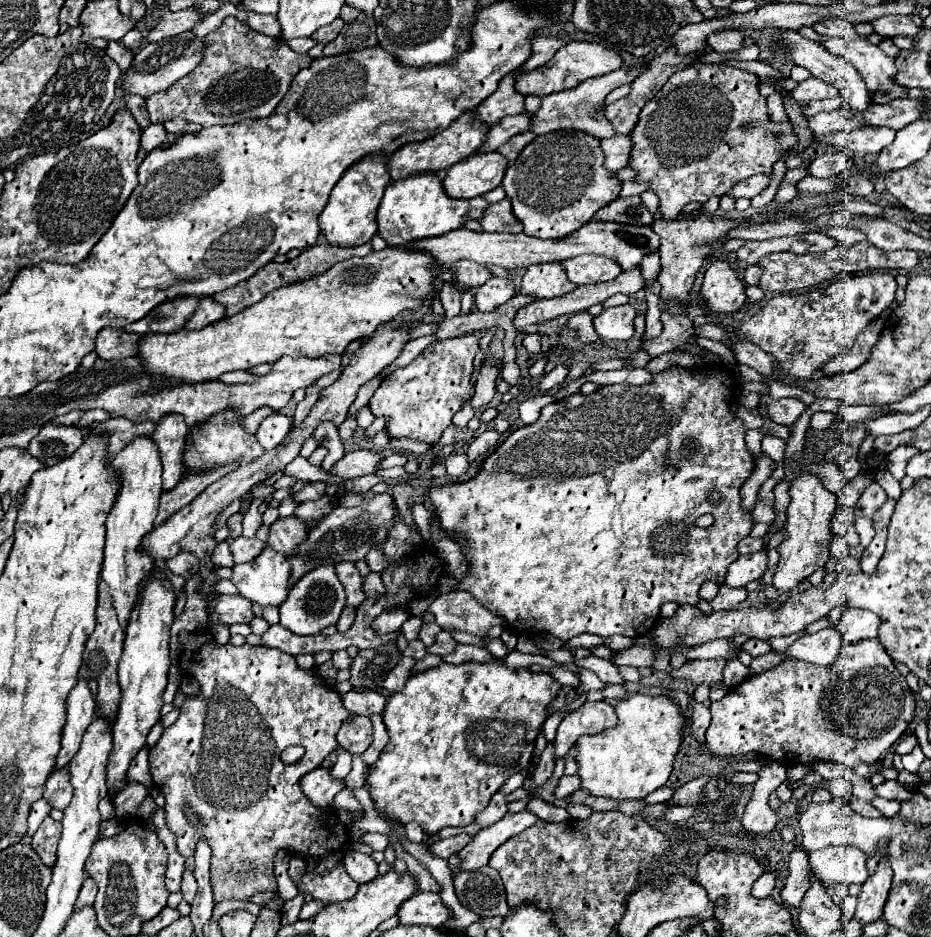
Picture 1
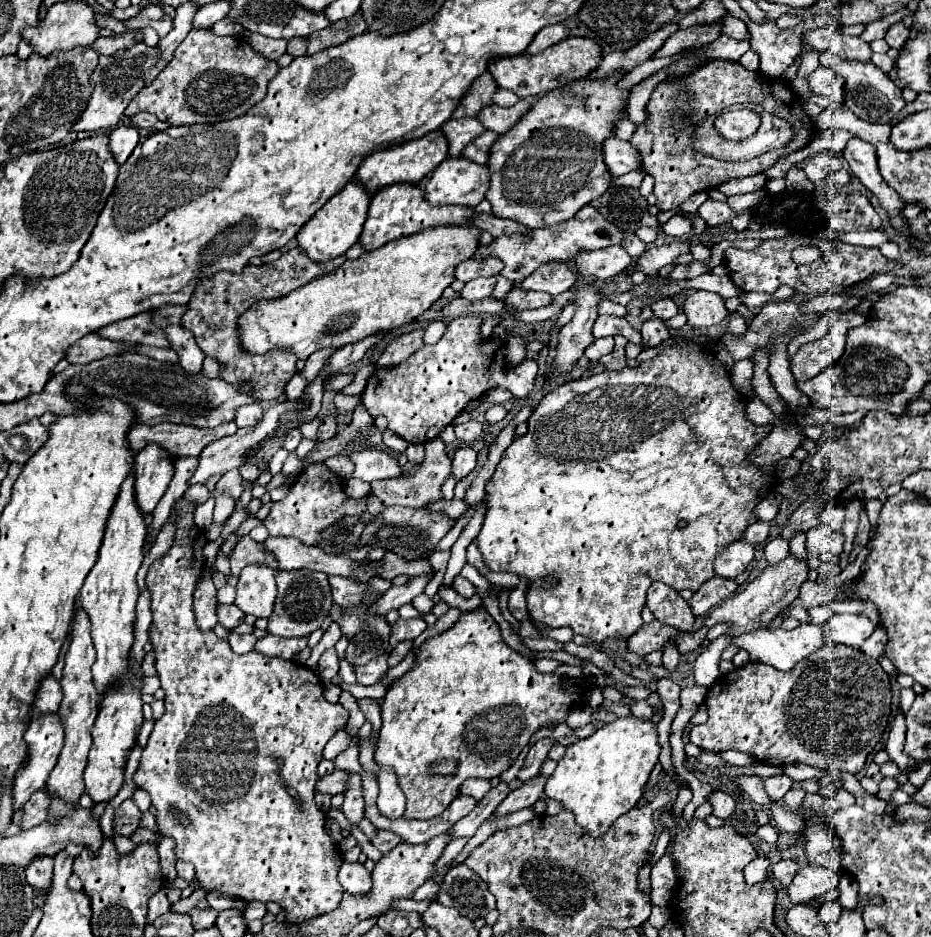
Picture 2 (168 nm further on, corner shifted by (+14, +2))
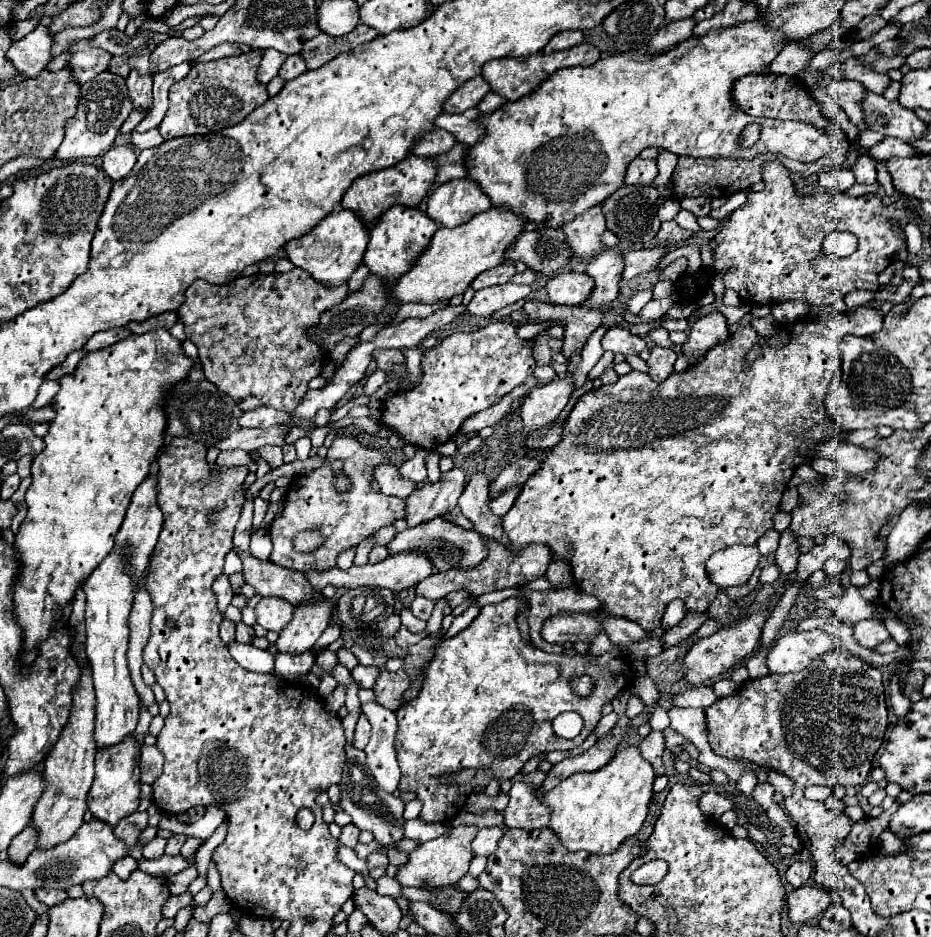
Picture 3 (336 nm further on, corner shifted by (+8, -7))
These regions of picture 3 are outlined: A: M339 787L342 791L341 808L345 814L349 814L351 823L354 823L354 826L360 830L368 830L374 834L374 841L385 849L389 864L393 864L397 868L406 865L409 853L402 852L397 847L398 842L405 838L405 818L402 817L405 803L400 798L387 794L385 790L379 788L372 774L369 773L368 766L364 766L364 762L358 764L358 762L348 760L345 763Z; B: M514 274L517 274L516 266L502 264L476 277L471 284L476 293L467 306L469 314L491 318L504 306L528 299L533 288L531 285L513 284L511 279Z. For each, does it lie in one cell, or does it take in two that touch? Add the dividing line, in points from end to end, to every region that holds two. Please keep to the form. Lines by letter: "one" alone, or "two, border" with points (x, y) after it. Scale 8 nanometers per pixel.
A: one
B: two, border (510, 281), (482, 287), (476, 291)

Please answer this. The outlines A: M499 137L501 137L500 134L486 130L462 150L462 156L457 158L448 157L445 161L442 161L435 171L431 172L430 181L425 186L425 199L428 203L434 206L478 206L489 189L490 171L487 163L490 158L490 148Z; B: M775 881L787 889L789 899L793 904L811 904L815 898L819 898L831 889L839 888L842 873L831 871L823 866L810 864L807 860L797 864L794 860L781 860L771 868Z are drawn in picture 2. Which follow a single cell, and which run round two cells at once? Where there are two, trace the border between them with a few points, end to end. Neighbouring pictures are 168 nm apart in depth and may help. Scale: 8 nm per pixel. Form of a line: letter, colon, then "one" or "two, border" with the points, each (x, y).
A: two, border (462, 156), (474, 160), (486, 165)
B: two, border (799, 864), (787, 886), (787, 890)

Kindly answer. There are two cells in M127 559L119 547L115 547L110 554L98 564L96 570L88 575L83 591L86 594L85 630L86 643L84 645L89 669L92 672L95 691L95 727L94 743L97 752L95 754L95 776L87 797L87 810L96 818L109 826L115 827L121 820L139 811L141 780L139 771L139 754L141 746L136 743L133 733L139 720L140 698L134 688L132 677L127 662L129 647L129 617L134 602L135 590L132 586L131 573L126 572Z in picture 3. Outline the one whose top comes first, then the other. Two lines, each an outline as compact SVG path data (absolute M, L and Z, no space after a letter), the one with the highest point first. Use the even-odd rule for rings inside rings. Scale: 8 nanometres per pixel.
M115 547L110 554L98 564L96 570L88 575L83 591L86 594L85 607L85 630L86 643L84 645L89 669L92 672L93 686L95 691L95 727L94 743L97 751L109 746L116 746L123 742L124 738L133 735L139 720L139 709L141 707L140 698L134 688L132 677L127 662L127 652L129 647L129 617L134 602L135 590L132 586L131 573L126 572L127 559L119 547Z
M133 735L123 742L109 748L102 748L95 754L95 776L87 797L87 810L109 826L115 827L121 820L139 811L141 780L139 771L139 754L141 746Z

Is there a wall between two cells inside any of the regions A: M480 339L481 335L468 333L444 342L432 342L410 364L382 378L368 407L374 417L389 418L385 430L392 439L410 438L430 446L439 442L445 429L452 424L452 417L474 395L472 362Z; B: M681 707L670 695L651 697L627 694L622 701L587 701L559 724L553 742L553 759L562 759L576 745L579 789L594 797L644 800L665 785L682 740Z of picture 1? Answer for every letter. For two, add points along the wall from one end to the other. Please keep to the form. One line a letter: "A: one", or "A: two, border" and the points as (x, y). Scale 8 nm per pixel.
A: one
B: two, border (614, 703), (616, 724), (610, 729), (599, 733), (585, 734), (576, 744)

